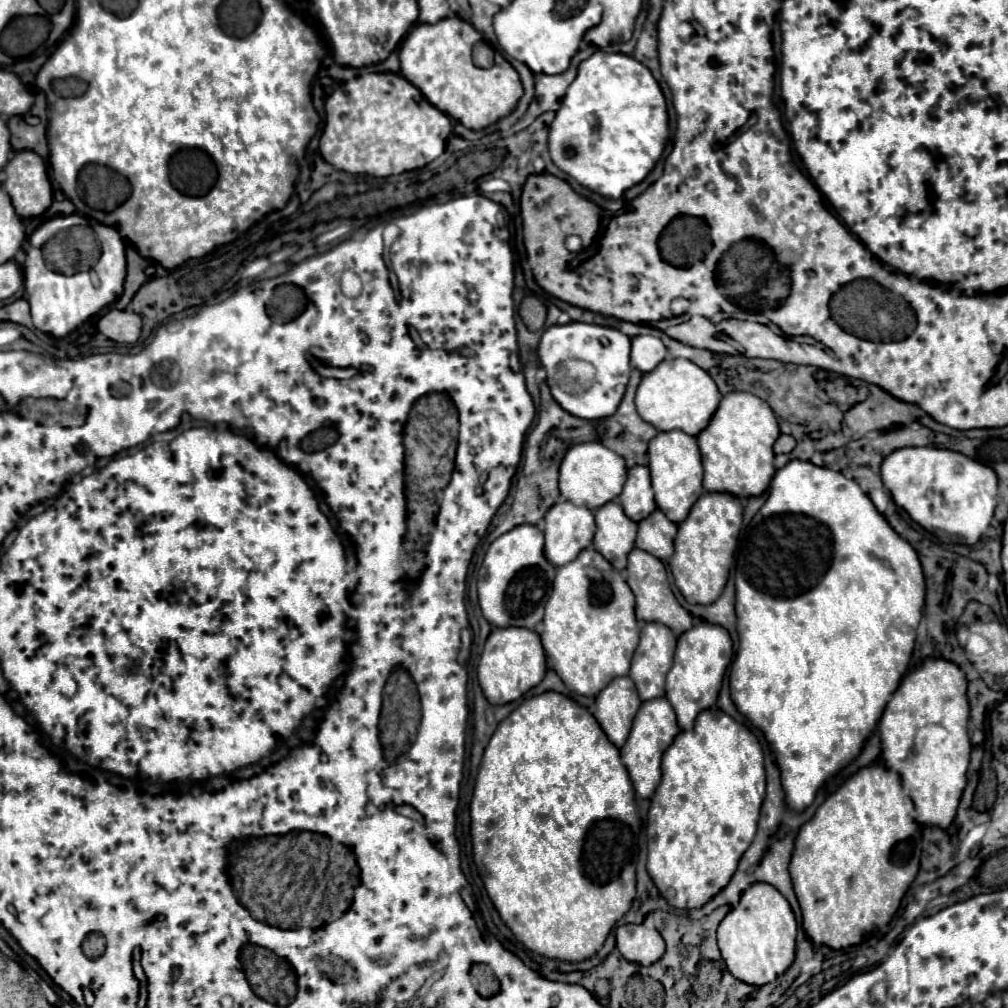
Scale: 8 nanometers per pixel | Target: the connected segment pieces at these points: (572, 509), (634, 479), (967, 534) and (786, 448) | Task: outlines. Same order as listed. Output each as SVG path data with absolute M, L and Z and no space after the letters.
M558 501L552 505L544 521L544 557L554 567L562 567L576 559L582 549L590 547L596 533L592 511L568 501Z
M638 465L628 471L628 479L620 493L620 505L624 507L624 513L636 523L646 519L656 509L648 467Z
M904 447L894 451L882 463L882 481L894 503L942 543L974 545L994 515L996 473L956 451L932 447Z
M780 435L778 441L774 443L774 453L790 453L794 449L796 441L792 435Z

